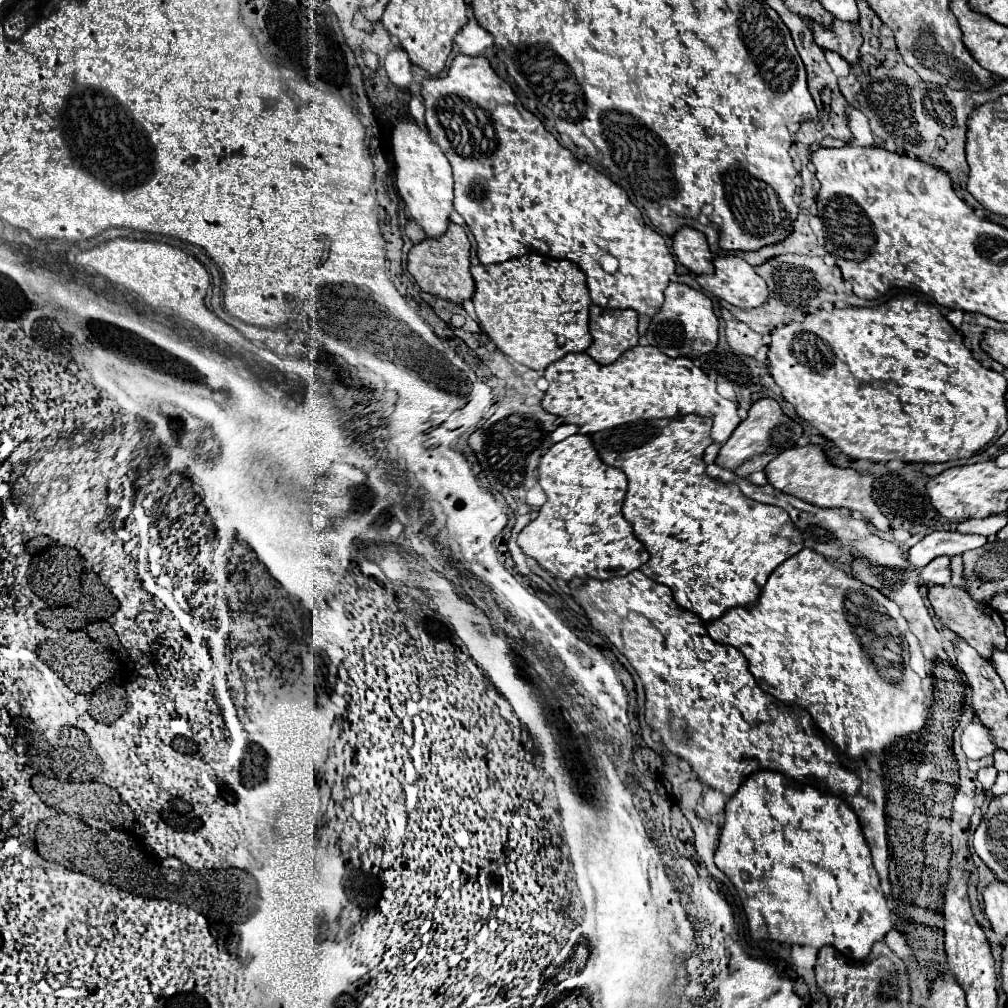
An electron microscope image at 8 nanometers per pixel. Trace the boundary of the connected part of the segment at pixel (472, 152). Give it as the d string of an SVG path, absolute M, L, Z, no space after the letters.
M458 54L452 60L450 70L446 72L446 76L424 80L422 98L424 98L424 106L426 106L426 126L430 128L434 140L440 144L444 156L452 164L452 172L454 172L454 210L466 220L470 232L474 234L476 244L478 244L478 260L482 264L496 264L496 262L502 262L502 260L510 260L514 256L522 256L526 252L538 252L542 256L550 256L550 258L558 258L558 260L570 260L570 262L578 264L580 270L586 274L588 288L590 288L590 298L592 298L592 302L596 306L608 308L608 310L632 308L638 314L644 314L644 316L650 316L650 318L658 312L658 306L662 304L662 298L664 298L664 290L666 290L668 282L676 274L676 262L674 262L674 256L670 254L668 246L666 246L664 236L658 234L654 228L650 228L644 222L640 210L630 202L624 188L616 186L608 176L598 172L588 162L580 162L568 148L564 148L556 140L554 134L548 132L544 128L544 124L540 122L540 118L536 118L532 112L528 112L522 106L522 102L516 98L514 90L492 70L490 62L484 56L472 58L472 56Z

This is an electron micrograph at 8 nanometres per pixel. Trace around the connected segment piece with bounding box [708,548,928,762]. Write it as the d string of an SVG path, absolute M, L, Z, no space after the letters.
M804 548L798 554L794 554L792 558L788 558L786 562L782 562L768 578L766 586L762 588L762 594L758 598L758 602L754 606L738 606L738 608L730 608L724 616L720 616L718 620L708 624L708 634L714 642L722 642L722 644L730 644L734 648L738 648L746 660L748 660L748 668L752 672L752 676L756 678L756 682L774 698L782 700L782 702L790 702L796 704L800 708L804 708L812 720L818 724L818 728L838 746L838 750L842 752L844 758L854 760L854 762L862 762L866 756L882 756L888 748L892 748L898 740L902 740L906 734L918 732L924 722L926 722L926 708L924 708L924 692L922 692L922 680L920 676L910 668L908 664L908 642L904 638L904 634L908 632L910 622L906 622L898 610L898 604L892 602L890 598L882 596L880 590L874 590L872 586L866 586L864 582L858 582L856 578L852 578L844 568L838 568L838 564L822 558L818 552Z

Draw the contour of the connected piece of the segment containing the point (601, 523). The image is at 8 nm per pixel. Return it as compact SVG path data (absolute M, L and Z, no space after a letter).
M574 434L554 444L538 464L538 482L546 492L546 504L538 516L520 532L518 546L556 578L590 576L608 580L626 576L648 562L650 554L634 536L630 522L622 516L626 476L622 470L606 466L594 450L592 438Z

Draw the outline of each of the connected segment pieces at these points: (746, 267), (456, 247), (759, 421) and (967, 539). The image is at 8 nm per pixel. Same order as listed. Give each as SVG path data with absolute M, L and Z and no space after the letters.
M734 254L714 258L714 274L698 274L696 282L716 298L738 308L754 308L766 302L766 282L744 258Z
M450 222L442 238L424 238L416 242L408 252L408 272L416 278L416 284L424 292L448 298L458 304L466 298L472 298L474 294L474 280L468 268L470 268L470 242L464 228L454 222Z
M762 398L752 404L752 408L748 410L748 418L742 420L738 424L738 428L732 432L732 436L724 442L722 450L716 456L716 464L734 472L738 466L742 466L752 456L768 454L768 452L774 452L780 448L794 448L796 440L800 436L802 436L800 424L796 424L792 418L788 418L776 400Z
M932 532L924 536L918 544L908 550L908 562L914 568L924 568L938 556L956 556L966 550L974 550L986 544L984 536L978 534L960 534L960 532Z

